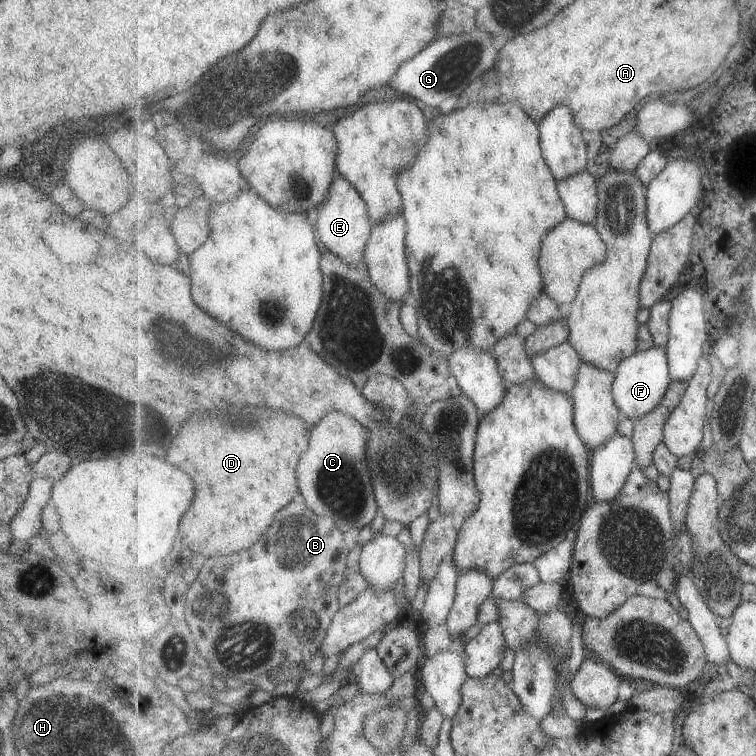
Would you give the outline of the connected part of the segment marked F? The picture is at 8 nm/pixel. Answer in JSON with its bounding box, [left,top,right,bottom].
[614,347,673,422]

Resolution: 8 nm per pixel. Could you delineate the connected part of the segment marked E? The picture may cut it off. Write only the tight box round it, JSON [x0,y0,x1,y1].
[314,168,374,267]

